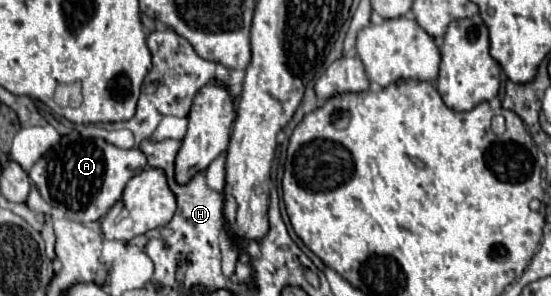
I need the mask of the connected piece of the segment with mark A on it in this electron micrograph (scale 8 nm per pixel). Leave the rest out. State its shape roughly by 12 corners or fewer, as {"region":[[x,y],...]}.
{"region":[[63,138],[31,168],[43,200],[97,222],[147,166],[139,148]]}

